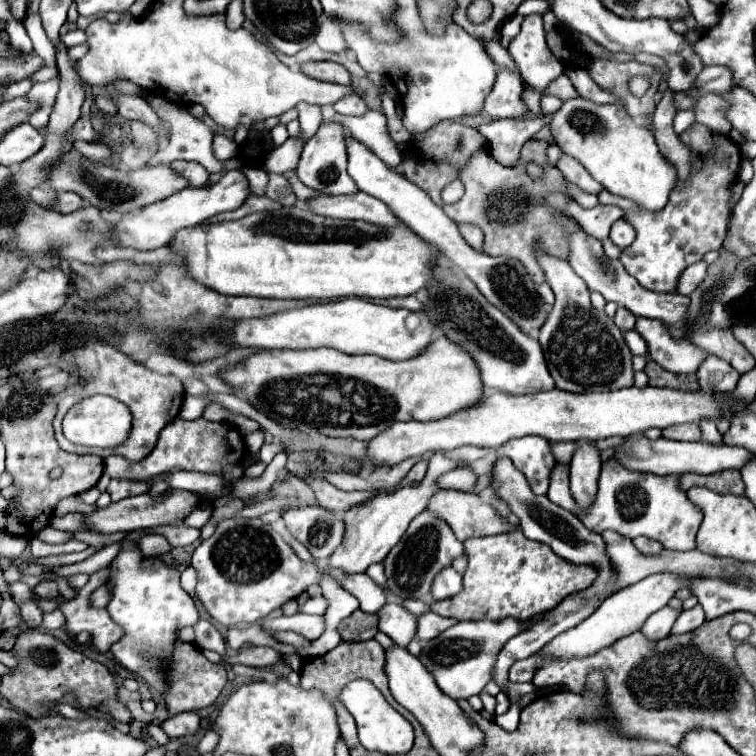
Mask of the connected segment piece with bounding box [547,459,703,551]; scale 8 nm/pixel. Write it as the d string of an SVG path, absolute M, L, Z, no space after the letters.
M611 459L603 463L601 477L599 477L599 493L595 503L587 511L581 511L569 493L569 467L557 465L551 473L551 485L549 485L547 497L555 505L579 515L583 525L587 525L595 533L603 533L611 529L629 539L643 535L663 543L665 549L689 551L689 549L695 549L695 535L703 519L703 511L699 511L687 499L687 493L681 489L679 479L681 475L659 477L651 473L635 473L619 465L615 459Z

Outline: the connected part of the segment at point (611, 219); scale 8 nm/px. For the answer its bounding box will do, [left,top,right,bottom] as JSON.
[547,191,625,242]

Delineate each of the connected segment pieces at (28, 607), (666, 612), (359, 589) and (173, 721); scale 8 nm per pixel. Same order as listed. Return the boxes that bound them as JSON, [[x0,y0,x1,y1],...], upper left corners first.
[[19,599,43,629],[641,607,679,641],[327,567,387,613],[161,711,199,737]]

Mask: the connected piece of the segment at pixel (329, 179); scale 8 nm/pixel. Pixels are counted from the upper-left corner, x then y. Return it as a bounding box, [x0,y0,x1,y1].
[297,123,355,195]

